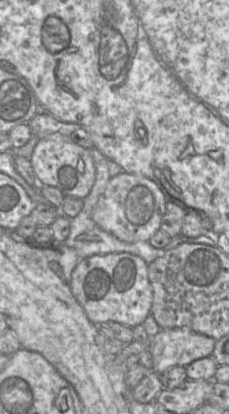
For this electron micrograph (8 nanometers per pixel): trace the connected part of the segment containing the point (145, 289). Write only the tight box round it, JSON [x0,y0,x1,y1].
[70,253,153,328]

